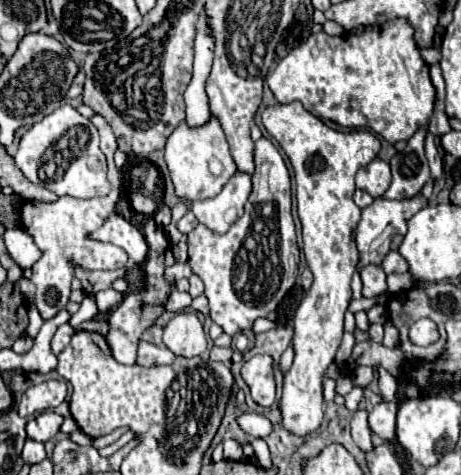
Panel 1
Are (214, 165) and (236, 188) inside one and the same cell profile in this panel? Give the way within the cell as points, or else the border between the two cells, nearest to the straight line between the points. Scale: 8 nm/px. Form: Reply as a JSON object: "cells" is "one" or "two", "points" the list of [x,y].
{"cells":"two","points":[[190,204],[217,196],[222,191],[222,188],[224,188],[224,186],[228,183],[228,180],[230,180],[230,178],[237,172],[237,169]]}

